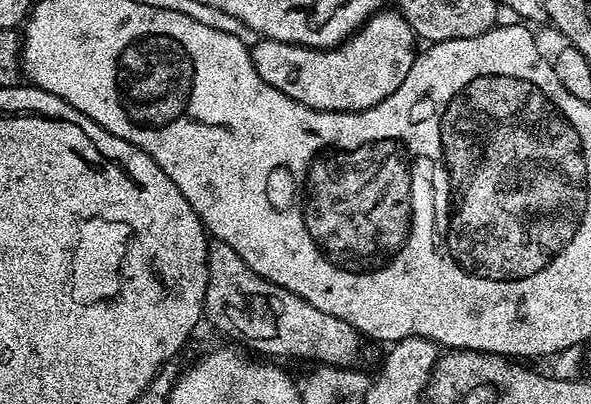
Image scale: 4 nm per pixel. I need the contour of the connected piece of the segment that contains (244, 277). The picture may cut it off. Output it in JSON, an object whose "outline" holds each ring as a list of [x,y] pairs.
{"outline":[[[213,239],[208,245],[208,285],[206,286],[206,298],[204,299],[204,316],[209,320],[214,327],[220,332],[229,332],[232,336],[237,336],[240,340],[249,340],[254,347],[260,352],[265,352],[265,357],[280,358],[276,356],[298,356],[306,360],[314,361],[317,365],[335,365],[337,368],[348,368],[360,356],[360,340],[362,341],[361,333],[356,331],[354,326],[350,326],[342,318],[338,318],[334,314],[326,314],[322,310],[318,310],[318,306],[314,306],[310,302],[303,300],[298,294],[294,294],[290,290],[286,290],[282,286],[278,286],[274,282],[270,282],[266,278],[262,278],[254,270],[250,270],[250,266],[239,256],[234,249],[226,246],[226,242]]]}

